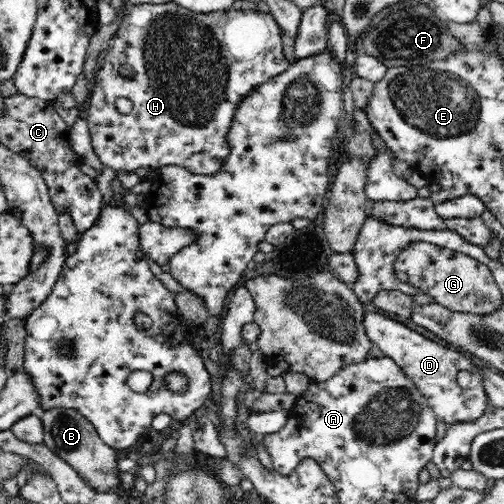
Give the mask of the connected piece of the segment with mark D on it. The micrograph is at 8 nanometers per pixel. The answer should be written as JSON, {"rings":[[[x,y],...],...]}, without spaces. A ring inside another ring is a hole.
{"rings":[[[367,312],[363,325],[371,343],[376,344],[378,350],[382,350],[385,355],[388,355],[426,397],[426,401],[436,413],[438,421],[445,422],[446,425],[476,421],[483,416],[483,412],[490,406],[487,399],[487,388],[483,383],[485,376],[476,374],[476,370],[478,370],[476,364],[470,362],[468,358],[464,358],[460,352],[444,348],[444,346],[420,336],[418,332],[414,332],[406,325],[380,313]],[[462,370],[468,370],[473,375],[472,388],[469,385],[468,388],[462,389],[460,384],[457,384],[456,374]],[[476,378],[480,378],[480,382],[475,380]]]}

